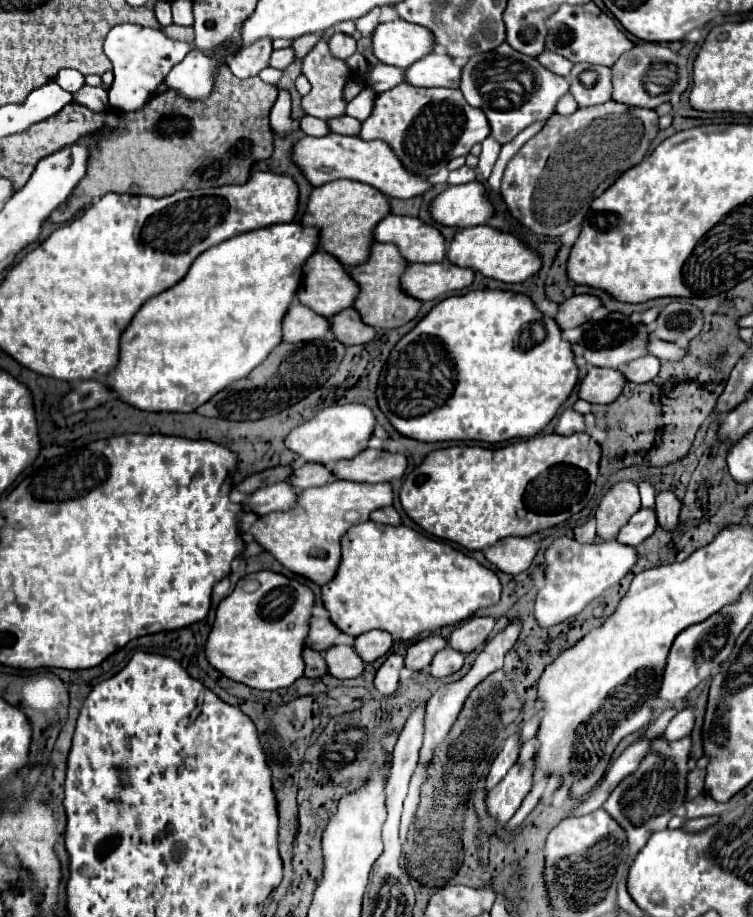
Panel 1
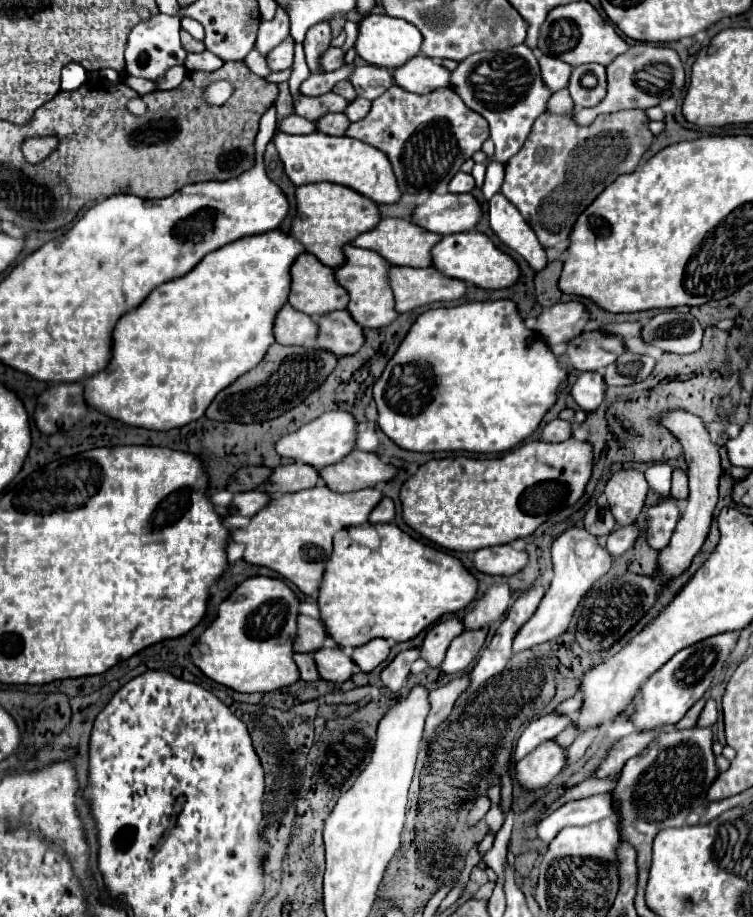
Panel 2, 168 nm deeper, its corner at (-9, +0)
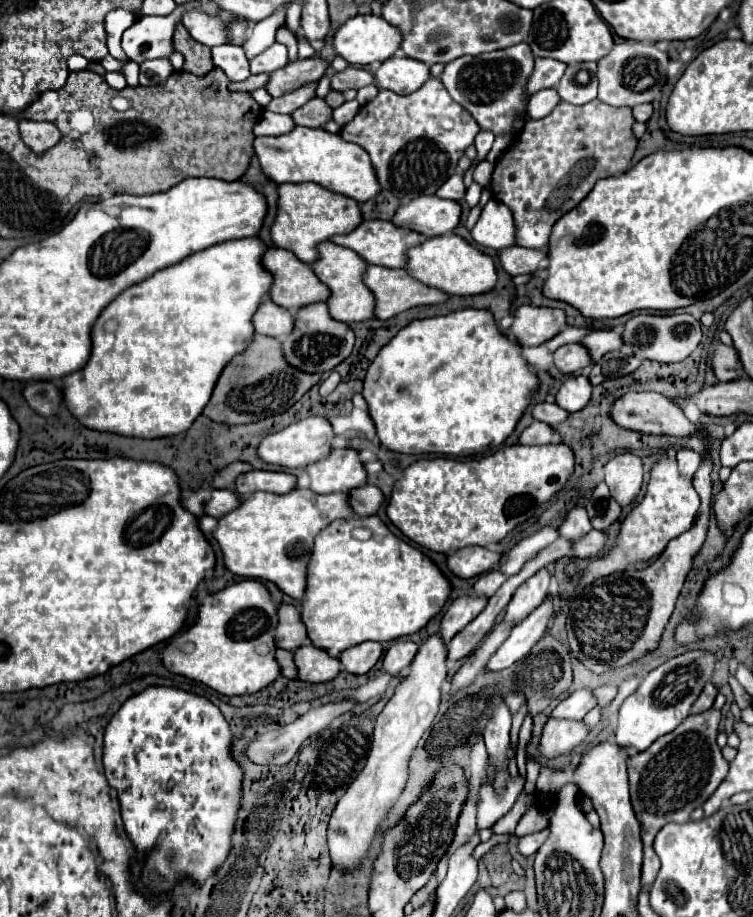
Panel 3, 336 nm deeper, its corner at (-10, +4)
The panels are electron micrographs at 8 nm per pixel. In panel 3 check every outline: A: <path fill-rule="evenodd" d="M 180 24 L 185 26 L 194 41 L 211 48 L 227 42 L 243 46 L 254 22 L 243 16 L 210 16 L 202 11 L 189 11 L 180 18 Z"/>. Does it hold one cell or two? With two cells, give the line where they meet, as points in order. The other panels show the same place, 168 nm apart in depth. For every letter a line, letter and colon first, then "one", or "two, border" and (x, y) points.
A: two, border (227, 15), (222, 23), (225, 29), (225, 38), (228, 41)

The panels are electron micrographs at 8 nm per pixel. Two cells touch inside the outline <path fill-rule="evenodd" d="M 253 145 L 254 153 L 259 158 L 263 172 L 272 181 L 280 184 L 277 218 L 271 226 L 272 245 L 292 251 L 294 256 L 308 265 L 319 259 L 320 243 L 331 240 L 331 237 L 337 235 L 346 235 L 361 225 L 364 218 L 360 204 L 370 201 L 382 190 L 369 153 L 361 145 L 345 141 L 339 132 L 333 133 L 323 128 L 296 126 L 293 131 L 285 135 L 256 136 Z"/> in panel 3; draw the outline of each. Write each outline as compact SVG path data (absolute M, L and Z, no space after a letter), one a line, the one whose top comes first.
M296 126L285 135L256 136L253 145L263 172L277 184L318 183L330 191L353 197L360 204L370 201L382 190L369 153L361 145L345 141L339 132Z
M313 182L280 184L278 207L277 218L271 226L272 245L292 251L294 256L308 265L319 259L320 243L337 235L346 235L364 221L360 202Z

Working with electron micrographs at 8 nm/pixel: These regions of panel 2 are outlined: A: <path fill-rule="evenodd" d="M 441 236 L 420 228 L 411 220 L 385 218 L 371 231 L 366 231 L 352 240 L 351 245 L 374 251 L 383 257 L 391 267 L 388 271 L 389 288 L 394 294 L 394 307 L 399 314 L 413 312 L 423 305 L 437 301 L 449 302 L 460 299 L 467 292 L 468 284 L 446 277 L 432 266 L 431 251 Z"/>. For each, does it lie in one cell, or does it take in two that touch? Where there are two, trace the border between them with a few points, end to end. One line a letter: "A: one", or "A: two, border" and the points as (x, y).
A: two, border (391, 266), (411, 266), (430, 266)

